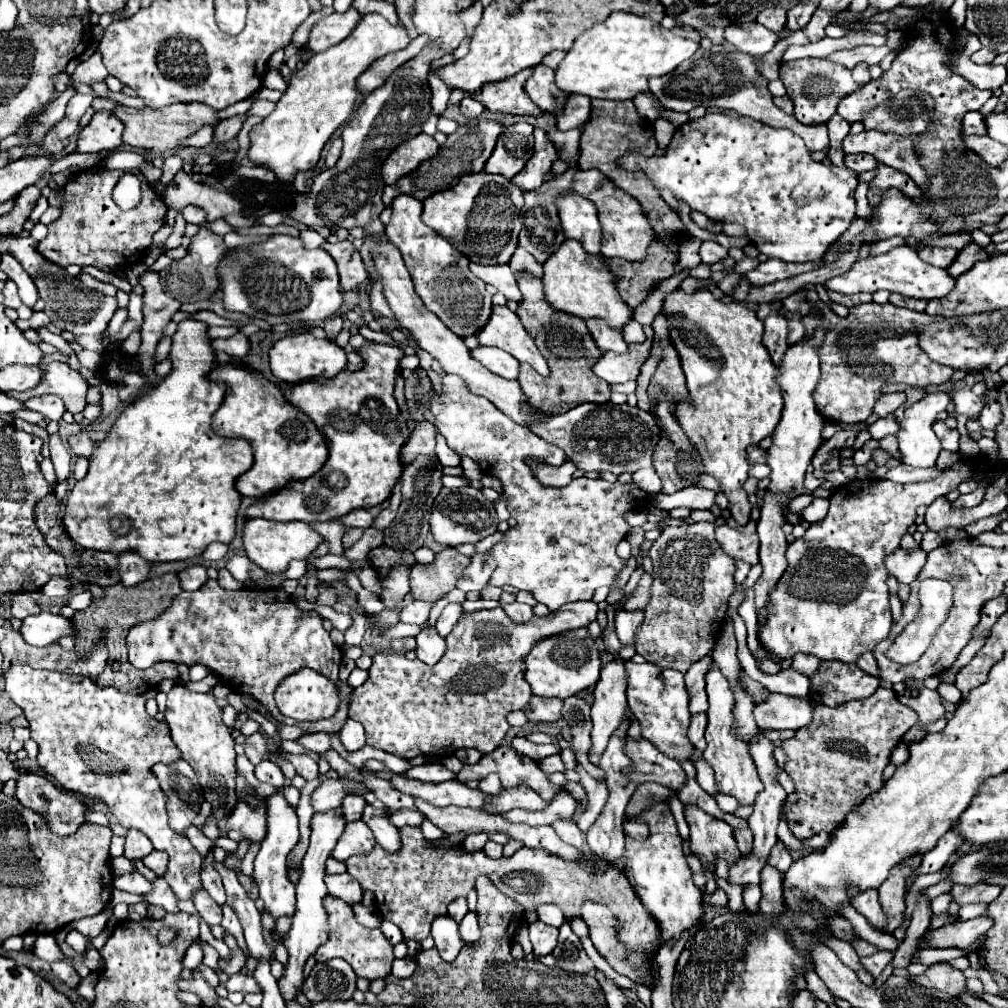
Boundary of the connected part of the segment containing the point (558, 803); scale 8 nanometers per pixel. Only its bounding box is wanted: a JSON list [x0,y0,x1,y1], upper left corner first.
[503,793,577,825]

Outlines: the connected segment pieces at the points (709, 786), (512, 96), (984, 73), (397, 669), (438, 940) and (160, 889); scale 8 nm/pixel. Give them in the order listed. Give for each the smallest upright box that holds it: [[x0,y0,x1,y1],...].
[[695,751,719,795],[471,69,543,117],[951,31,1007,89],[349,601,597,759],[431,915,463,961],[143,877,179,913]]

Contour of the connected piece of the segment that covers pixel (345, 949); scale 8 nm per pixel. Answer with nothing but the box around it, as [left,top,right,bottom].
[317,903,393,981]

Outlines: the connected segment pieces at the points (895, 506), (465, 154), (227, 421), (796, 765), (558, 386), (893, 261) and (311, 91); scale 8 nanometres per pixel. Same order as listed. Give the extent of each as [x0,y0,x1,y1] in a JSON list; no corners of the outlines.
[[759,461,973,663],[383,121,503,205],[209,365,329,499],[781,687,917,839],[517,275,611,413],[825,245,955,301],[247,15,409,183]]

